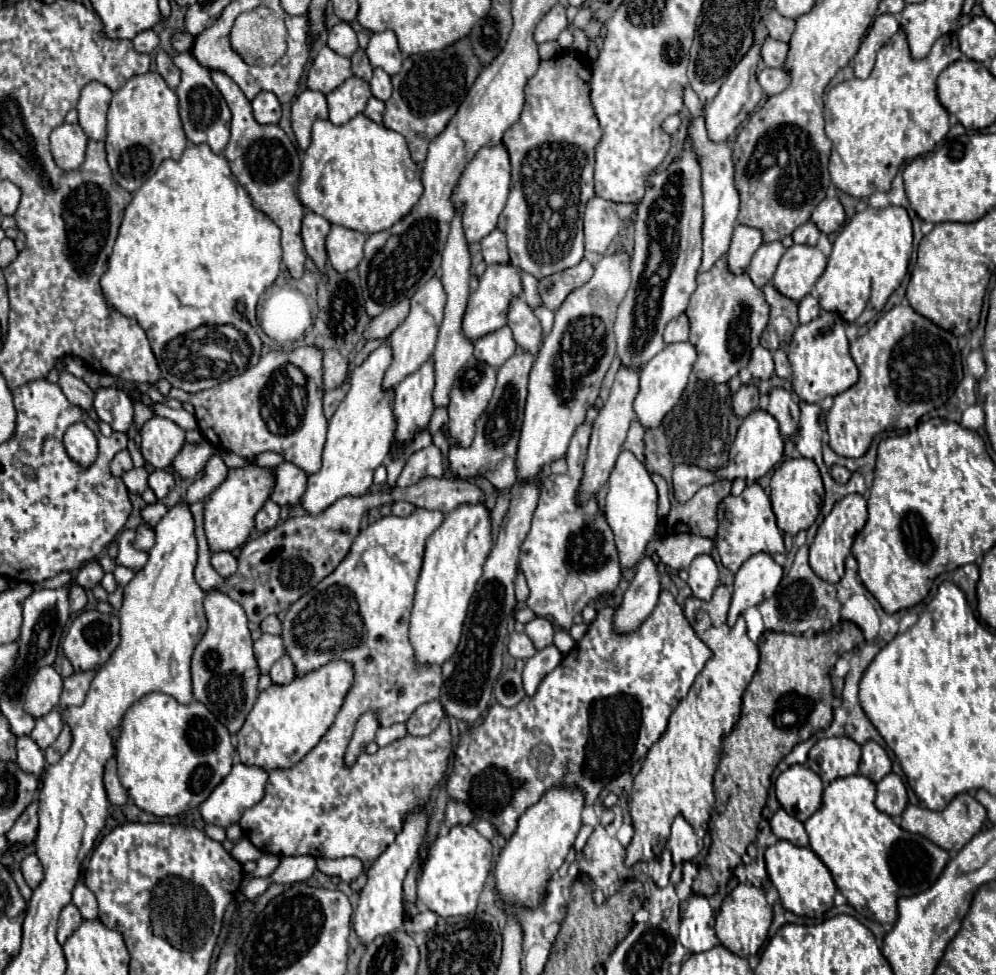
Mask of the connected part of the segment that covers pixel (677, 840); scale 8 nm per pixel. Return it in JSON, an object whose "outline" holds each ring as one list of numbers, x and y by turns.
{"outline":[[678,816,672,824,672,834,668,838,668,846,672,852,674,864,684,864,702,850,702,840,696,836,692,826,682,816]]}

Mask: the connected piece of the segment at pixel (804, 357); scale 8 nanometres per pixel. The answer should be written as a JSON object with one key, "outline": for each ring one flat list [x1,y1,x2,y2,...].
{"outline":[[822,312,808,324,800,324,792,336,788,348,788,360,792,366,794,392,804,402,820,404,826,396,836,396,858,380,858,368,849,351,849,341,844,334,846,322,836,312]]}

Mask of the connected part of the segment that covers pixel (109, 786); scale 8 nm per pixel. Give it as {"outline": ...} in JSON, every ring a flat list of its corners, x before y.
{"outline":[[110,758,110,760,106,762,104,786,106,786,106,792,108,792,108,800,110,800,110,804,116,804,116,806,126,804,128,794,126,794,124,786,120,784,120,778,118,778,118,774,116,774,116,760,114,760,114,758]]}

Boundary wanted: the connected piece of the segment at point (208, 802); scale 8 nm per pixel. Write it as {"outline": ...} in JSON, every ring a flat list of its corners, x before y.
{"outline":[[236,762,232,766,232,772,212,790,212,794,200,804,200,814,206,822,216,824,216,826,230,826,234,822,240,820,242,812,254,804,258,804,264,796,264,786,268,780,268,770,264,770,262,766,248,766,242,762]]}

